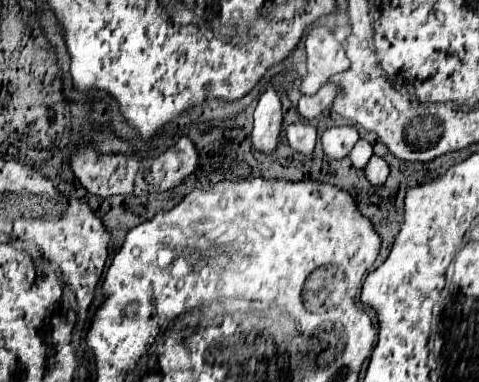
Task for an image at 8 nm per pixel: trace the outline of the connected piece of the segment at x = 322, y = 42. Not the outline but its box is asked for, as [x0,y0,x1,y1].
[302,26,350,94]

